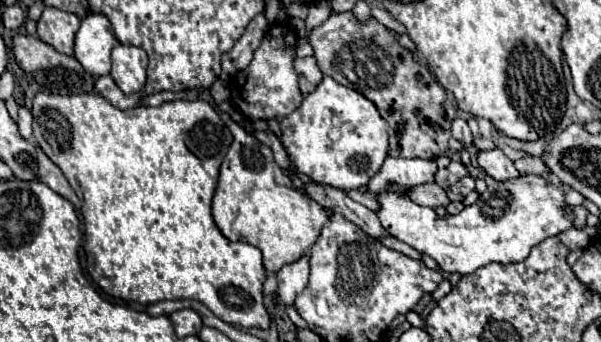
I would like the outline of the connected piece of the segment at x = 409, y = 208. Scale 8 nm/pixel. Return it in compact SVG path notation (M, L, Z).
M538 174L518 176L506 182L496 182L494 178L486 176L486 182L486 192L480 194L472 206L466 206L454 216L448 214L442 218L432 208L424 208L410 198L394 192L382 192L378 194L378 218L392 236L434 258L448 274L472 274L474 270L492 262L522 262L528 258L532 246L574 226L574 214L564 200L566 188L562 184L550 182Z

